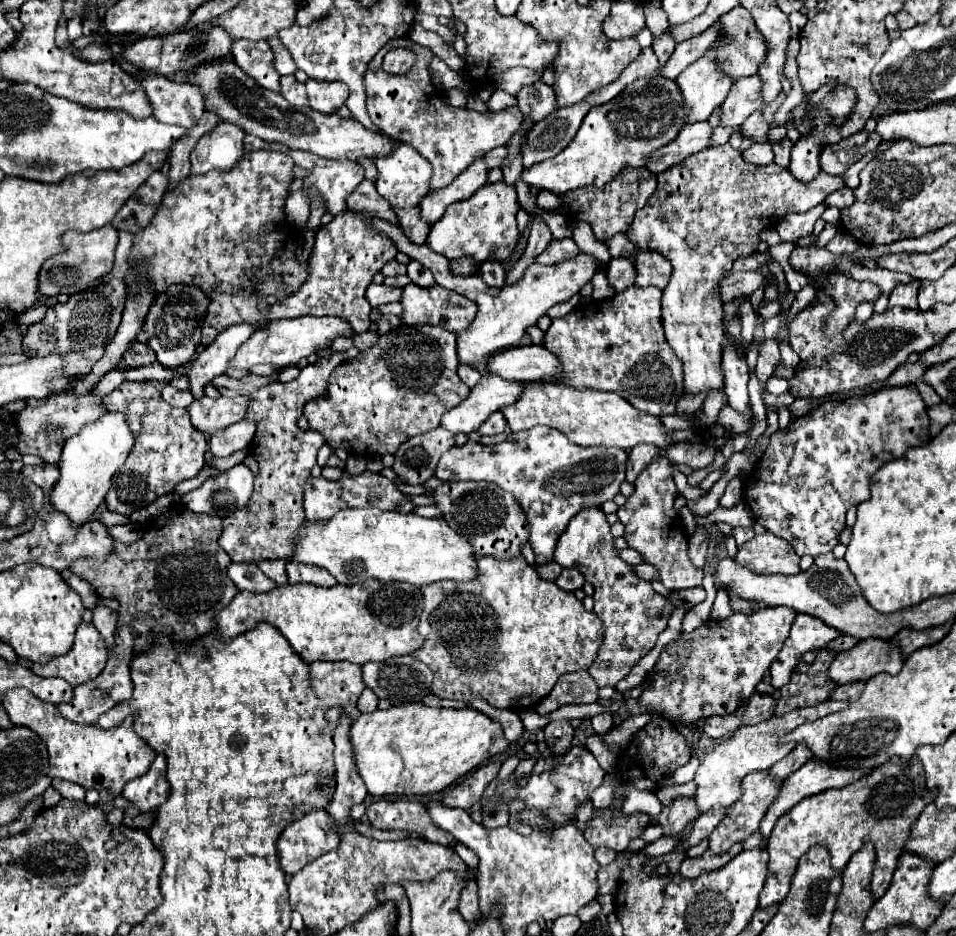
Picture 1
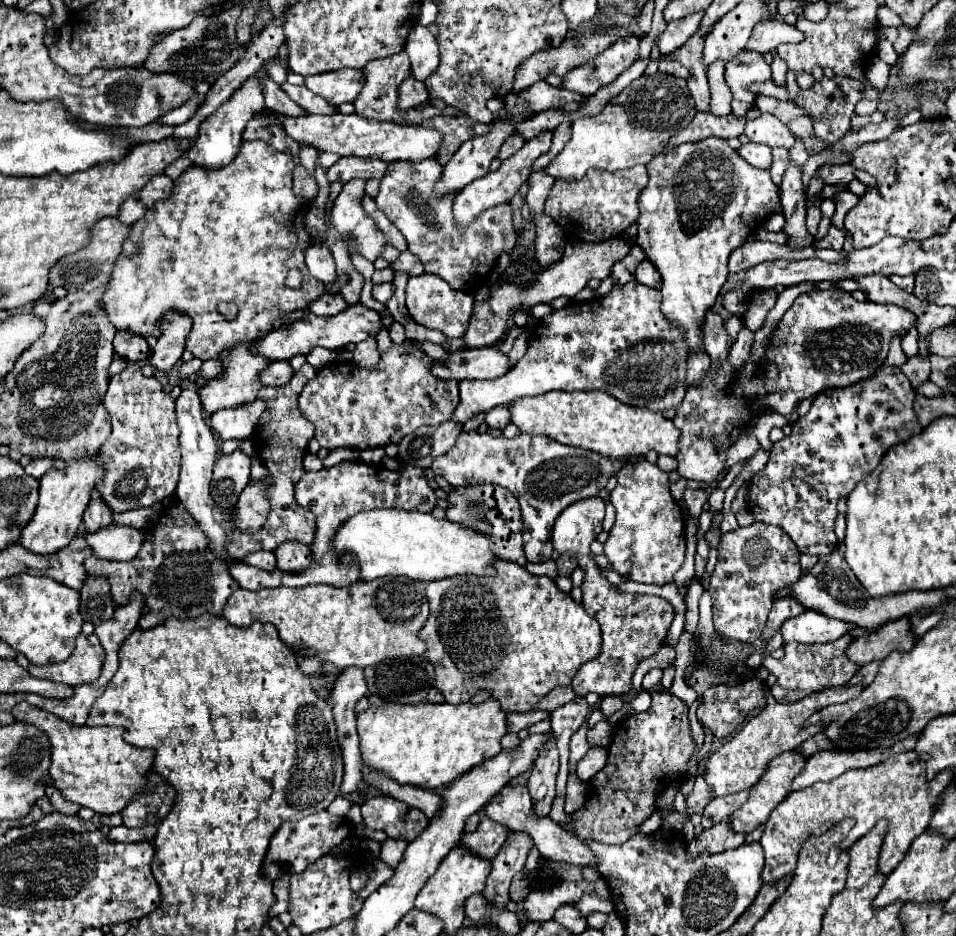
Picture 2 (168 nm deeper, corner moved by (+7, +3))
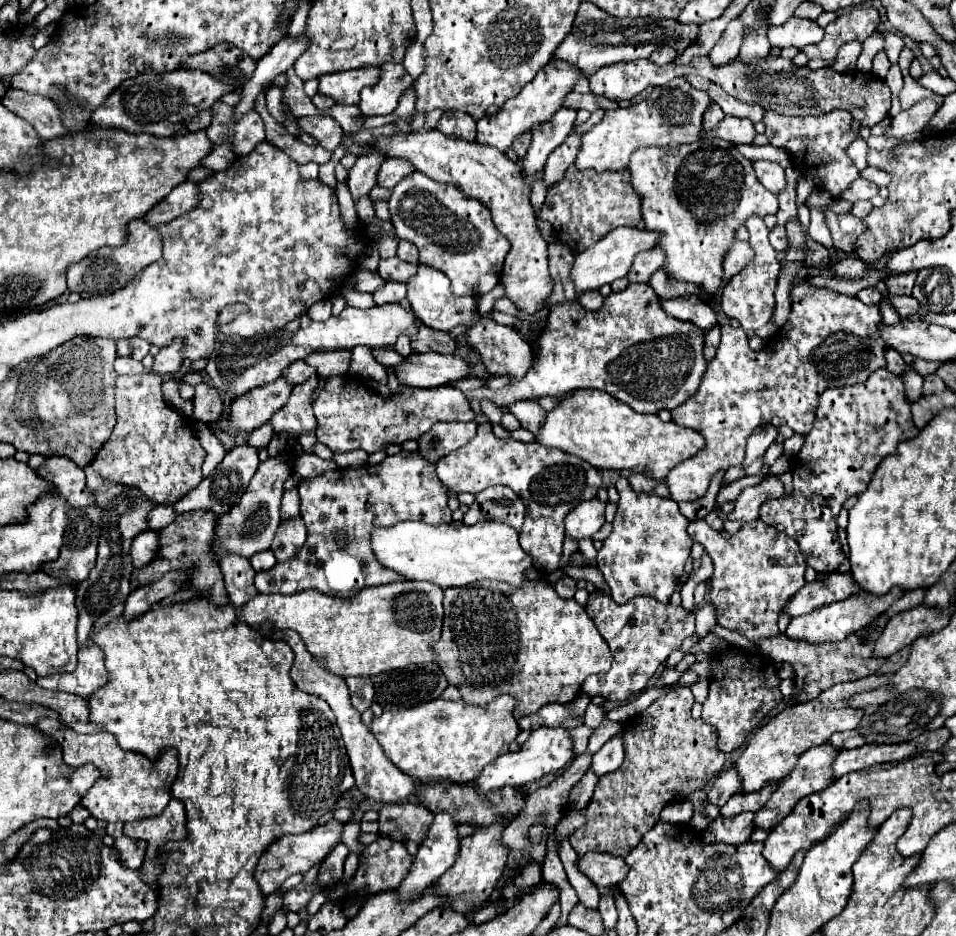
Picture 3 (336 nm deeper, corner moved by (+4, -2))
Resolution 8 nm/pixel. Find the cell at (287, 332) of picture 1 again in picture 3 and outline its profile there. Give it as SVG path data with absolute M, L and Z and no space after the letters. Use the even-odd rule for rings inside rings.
M382 304L370 310L358 310L346 306L340 316L332 316L324 322L310 322L308 328L300 328L292 342L296 346L308 346L312 350L352 350L354 346L368 346L368 348L392 348L400 334L414 336L418 334L418 318L410 308L402 304Z

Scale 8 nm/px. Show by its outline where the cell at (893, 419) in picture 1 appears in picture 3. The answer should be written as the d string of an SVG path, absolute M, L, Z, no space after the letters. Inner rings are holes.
M886 368L876 370L862 386L844 386L842 390L826 390L820 398L820 406L816 410L814 428L806 436L806 444L800 450L800 454L792 460L792 476L794 476L794 494L784 496L780 500L766 500L760 508L760 518L774 526L778 532L784 532L786 536L794 538L800 546L800 552L806 558L806 564L812 566L818 574L830 574L840 568L840 564L846 560L842 544L838 540L836 532L836 518L842 510L842 504L854 496L862 494L870 478L880 464L880 460L888 454L894 454L898 442L910 440L918 434L918 428L912 422L910 404L904 398L904 384L900 376L894 376Z

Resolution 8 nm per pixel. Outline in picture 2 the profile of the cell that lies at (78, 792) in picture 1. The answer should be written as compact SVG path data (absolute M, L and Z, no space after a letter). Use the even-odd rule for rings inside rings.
M49 785L49 787L47 787L47 797L51 799L51 805L53 805L59 813L75 815L75 813L79 811L79 805L75 805L75 803L67 801L67 799L59 793L59 789L55 789L55 785Z

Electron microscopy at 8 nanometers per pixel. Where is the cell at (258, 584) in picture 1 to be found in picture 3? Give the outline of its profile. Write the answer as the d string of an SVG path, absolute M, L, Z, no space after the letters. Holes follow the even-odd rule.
M398 452L394 456L386 456L380 464L364 464L362 468L340 468L326 474L320 474L312 480L302 480L298 486L300 492L300 514L308 530L306 546L290 558L290 562L278 562L270 570L262 570L256 574L254 582L258 592L262 594L296 594L302 590L318 590L322 594L332 594L340 598L350 598L358 594L364 586L378 586L378 584L390 584L406 580L402 574L394 574L392 570L386 570L370 550L370 530L374 526L394 526L402 520L420 520L426 524L450 524L452 512L448 508L448 490L442 486L436 464L426 462L418 452ZM366 556L366 578L364 578L364 566L360 558Z

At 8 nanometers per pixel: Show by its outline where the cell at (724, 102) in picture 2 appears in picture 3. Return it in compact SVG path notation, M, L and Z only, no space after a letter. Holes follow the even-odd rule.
M734 18L722 38L718 40L718 44L712 48L710 52L710 60L716 62L716 64L722 64L722 62L730 62L734 56L738 56L738 50L742 46L742 38L744 38L744 26L742 22L738 22L738 18Z

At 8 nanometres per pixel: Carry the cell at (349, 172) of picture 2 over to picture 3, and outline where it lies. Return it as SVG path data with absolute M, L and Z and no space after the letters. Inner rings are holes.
M388 158L378 172L378 186L382 188L394 188L402 178L410 176L414 172L414 166L406 162L404 158Z

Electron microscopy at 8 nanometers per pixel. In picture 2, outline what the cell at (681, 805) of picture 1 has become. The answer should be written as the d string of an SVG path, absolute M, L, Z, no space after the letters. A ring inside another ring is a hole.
M699 775L699 777L695 779L695 785L693 785L691 793L685 797L685 807L687 807L689 817L695 815L695 813L701 815L703 809L705 809L705 805L707 805L709 801L711 801L711 799L709 799L709 787L707 787L705 779Z

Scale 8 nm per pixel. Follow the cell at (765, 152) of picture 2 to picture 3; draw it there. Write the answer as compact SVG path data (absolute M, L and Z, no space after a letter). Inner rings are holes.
M760 160L760 162L754 162L754 170L756 170L758 180L760 180L766 188L770 188L770 192L780 194L780 192L782 192L782 186L786 186L784 168L782 168L780 164Z

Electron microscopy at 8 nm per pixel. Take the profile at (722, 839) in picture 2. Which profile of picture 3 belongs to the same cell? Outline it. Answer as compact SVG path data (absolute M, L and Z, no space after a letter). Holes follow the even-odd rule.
M742 812L734 818L716 818L704 830L704 842L728 842L728 844L742 844L750 840L754 830L754 812Z

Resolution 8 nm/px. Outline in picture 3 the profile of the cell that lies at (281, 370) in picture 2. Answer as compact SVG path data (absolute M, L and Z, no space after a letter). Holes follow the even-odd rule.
M298 360L282 372L282 378L286 378L290 384L302 384L314 374L316 374L316 370L306 360Z

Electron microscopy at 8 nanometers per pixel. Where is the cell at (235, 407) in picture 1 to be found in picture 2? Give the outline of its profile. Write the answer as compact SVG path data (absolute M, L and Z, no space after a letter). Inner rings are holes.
M241 343L233 349L227 349L225 353L219 355L219 359L223 361L223 367L225 367L225 379L211 379L203 389L199 389L201 405L207 415L211 415L219 409L233 409L233 407L249 405L251 401L255 401L257 391L261 389L259 371L267 367L267 359L263 359L261 355L249 353L249 343Z

